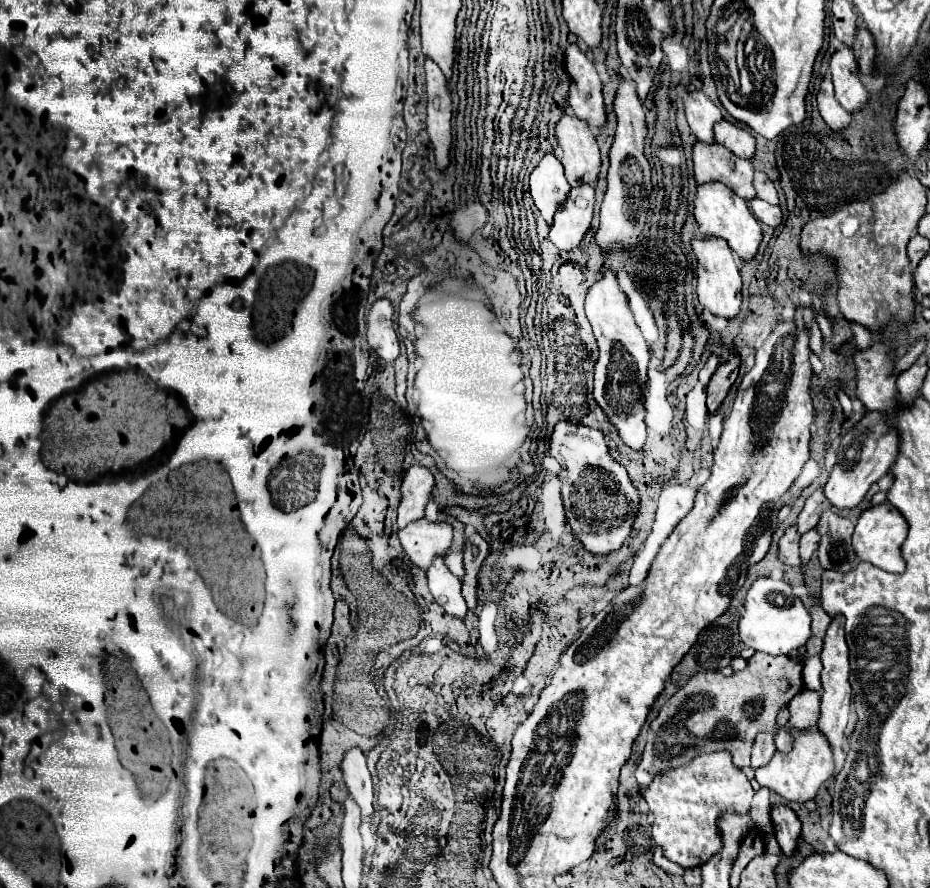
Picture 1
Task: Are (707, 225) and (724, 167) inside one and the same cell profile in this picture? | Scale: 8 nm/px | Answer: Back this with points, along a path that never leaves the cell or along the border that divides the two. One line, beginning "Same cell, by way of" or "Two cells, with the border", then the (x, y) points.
Two cells, with the border (698, 185), (724, 184), (732, 193), (742, 197), (748, 203)

